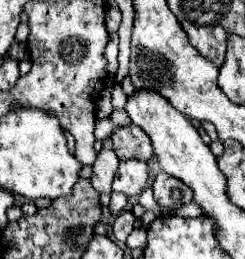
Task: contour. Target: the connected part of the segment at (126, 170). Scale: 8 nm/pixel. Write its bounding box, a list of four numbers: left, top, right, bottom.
[112,161,148,197]

